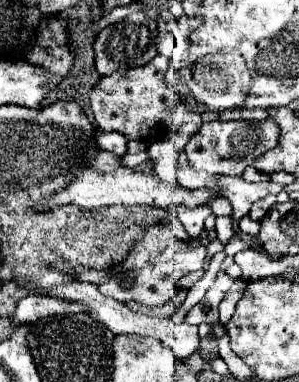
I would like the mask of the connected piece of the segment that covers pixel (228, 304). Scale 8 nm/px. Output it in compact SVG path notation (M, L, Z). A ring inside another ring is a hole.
M230 290L225 294L218 307L219 319L222 324L226 325L230 321L238 301L243 296L243 292L243 290Z

